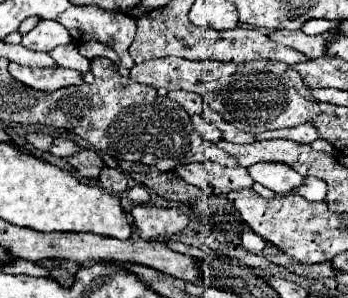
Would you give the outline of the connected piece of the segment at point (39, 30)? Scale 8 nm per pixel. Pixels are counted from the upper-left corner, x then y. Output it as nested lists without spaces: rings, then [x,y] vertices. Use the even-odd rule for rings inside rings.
[[[39,20],[39,24],[23,36],[23,46],[29,50],[49,52],[59,44],[69,44],[71,36],[67,28],[55,20]]]

